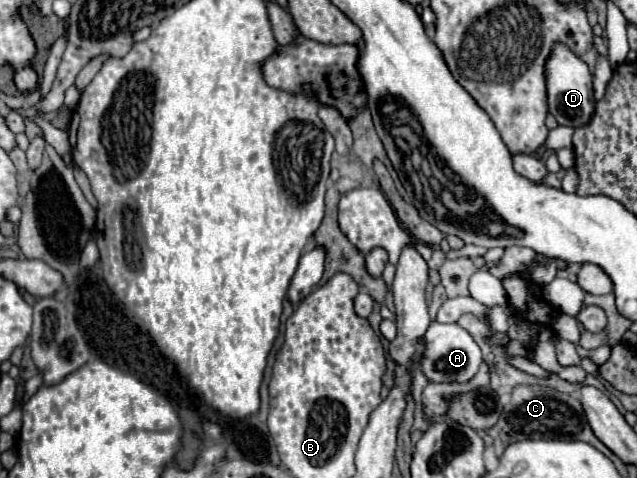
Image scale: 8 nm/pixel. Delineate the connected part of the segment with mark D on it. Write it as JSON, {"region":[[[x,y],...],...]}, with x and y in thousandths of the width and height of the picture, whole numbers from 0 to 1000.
{"region":[[[882,90],[870,94],[863,119],[857,123],[857,195],[860,195],[860,236],[873,245],[876,262],[914,266],[936,224],[929,153],[923,136],[895,103],[889,103],[889,94]]]}

